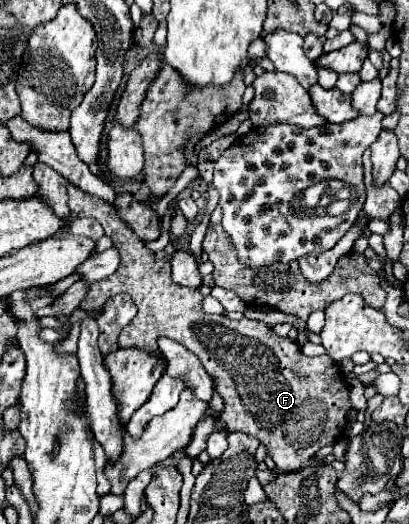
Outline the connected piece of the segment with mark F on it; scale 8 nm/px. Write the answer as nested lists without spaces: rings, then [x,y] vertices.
[[[65,180],[65,186],[73,218],[95,218],[103,226],[105,236],[113,240],[113,248],[121,258],[115,274],[89,284],[81,308],[87,312],[98,311],[109,296],[123,292],[129,294],[139,308],[133,322],[119,334],[119,348],[137,348],[151,354],[157,352],[157,340],[161,336],[181,342],[201,360],[205,372],[215,382],[217,394],[225,400],[225,410],[219,416],[219,422],[225,424],[225,432],[243,432],[257,438],[281,472],[311,466],[319,448],[343,436],[347,412],[353,406],[337,362],[327,354],[317,358],[305,356],[293,340],[277,336],[265,322],[205,314],[201,310],[203,294],[195,288],[177,286],[171,280],[169,262],[157,260],[105,200],[79,190],[69,184],[69,180]]]

